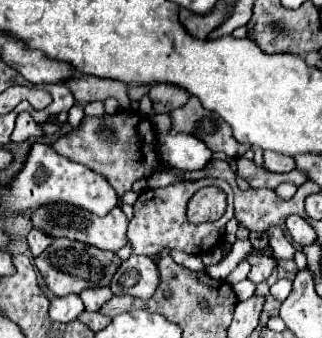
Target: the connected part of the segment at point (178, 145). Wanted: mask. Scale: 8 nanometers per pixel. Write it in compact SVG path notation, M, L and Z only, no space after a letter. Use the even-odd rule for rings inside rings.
M168 133L156 137L156 151L168 166L180 171L198 171L212 161L212 151L188 133Z

